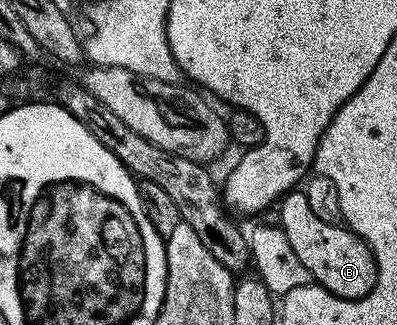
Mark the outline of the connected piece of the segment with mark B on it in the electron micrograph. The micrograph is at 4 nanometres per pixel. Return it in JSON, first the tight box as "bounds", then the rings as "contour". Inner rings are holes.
{"bounds":[278,191,379,301],"contour":[[[303,191],[288,193],[278,202],[278,209],[278,228],[283,230],[285,239],[289,239],[289,244],[293,246],[297,259],[301,259],[305,267],[309,267],[314,284],[322,285],[333,295],[350,301],[355,301],[358,297],[370,293],[379,272],[371,249],[357,234],[342,224],[330,225],[317,219],[317,215],[313,215],[309,207],[306,192]]]}

